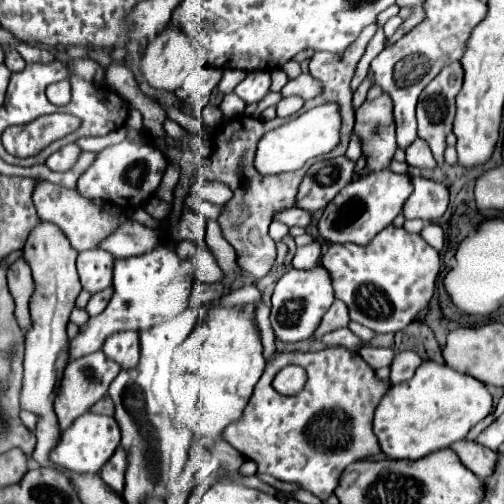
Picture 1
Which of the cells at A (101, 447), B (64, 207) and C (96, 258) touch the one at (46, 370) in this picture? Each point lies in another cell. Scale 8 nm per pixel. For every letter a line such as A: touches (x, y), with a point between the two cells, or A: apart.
A: touches (52, 449)
B: touches (63, 233)
C: touches (77, 272)

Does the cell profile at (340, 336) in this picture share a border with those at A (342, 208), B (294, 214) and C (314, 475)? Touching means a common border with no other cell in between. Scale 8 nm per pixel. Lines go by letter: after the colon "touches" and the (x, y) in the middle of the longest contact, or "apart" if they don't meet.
A: apart
B: apart
C: touches (343, 347)

